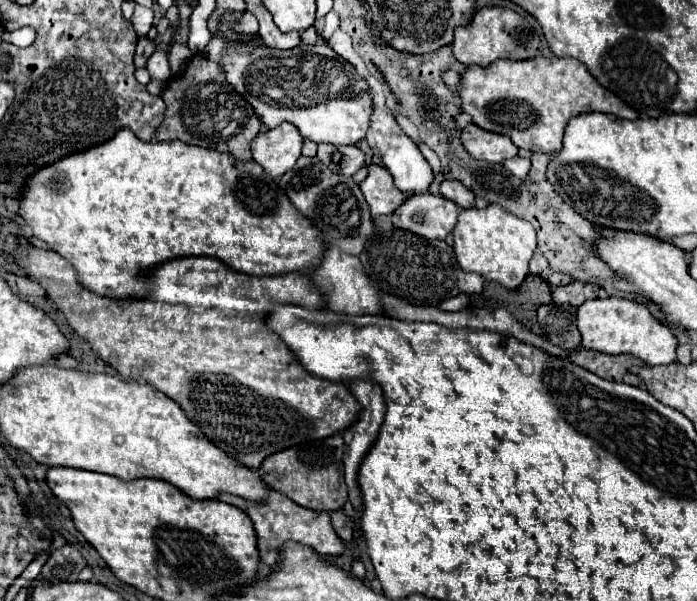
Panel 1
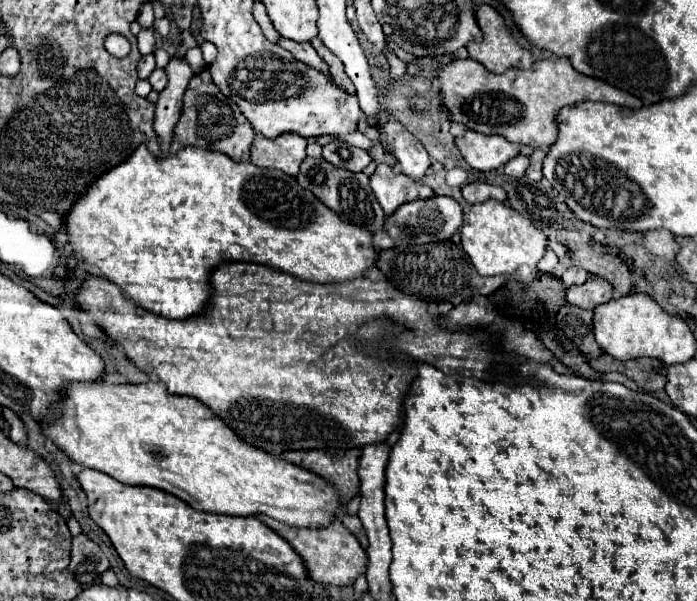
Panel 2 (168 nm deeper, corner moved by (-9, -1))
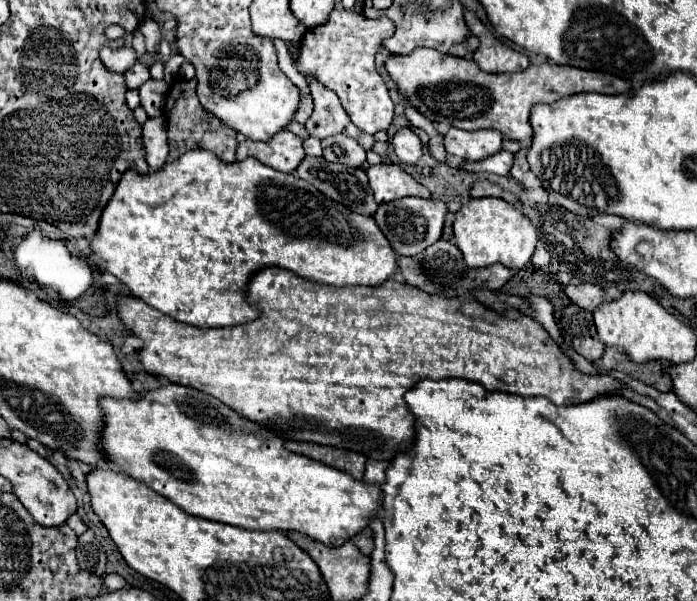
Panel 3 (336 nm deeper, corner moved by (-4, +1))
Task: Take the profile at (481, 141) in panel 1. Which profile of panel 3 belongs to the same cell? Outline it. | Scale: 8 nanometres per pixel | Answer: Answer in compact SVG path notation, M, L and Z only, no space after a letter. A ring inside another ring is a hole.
M450 127L444 135L444 147L448 155L456 155L466 161L480 161L482 157L490 157L490 153L498 153L502 149L502 133L494 129L464 131Z

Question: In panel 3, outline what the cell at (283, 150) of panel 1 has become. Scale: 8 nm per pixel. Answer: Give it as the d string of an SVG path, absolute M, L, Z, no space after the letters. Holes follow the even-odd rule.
M280 131L270 141L248 139L238 145L236 161L240 162L248 157L254 157L276 171L292 173L298 167L298 163L304 159L302 139L290 131Z

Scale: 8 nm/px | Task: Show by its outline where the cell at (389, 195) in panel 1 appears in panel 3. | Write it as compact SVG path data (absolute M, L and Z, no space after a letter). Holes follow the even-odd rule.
M370 165L366 175L374 191L376 203L388 203L410 195L430 199L430 191L424 185L420 185L412 175L408 175L400 165Z

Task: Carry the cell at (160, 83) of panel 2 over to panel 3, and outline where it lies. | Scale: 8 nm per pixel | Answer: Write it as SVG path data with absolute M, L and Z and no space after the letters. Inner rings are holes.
M146 81L140 89L140 105L148 113L148 117L160 117L162 115L162 105L168 93L168 83L166 81Z

